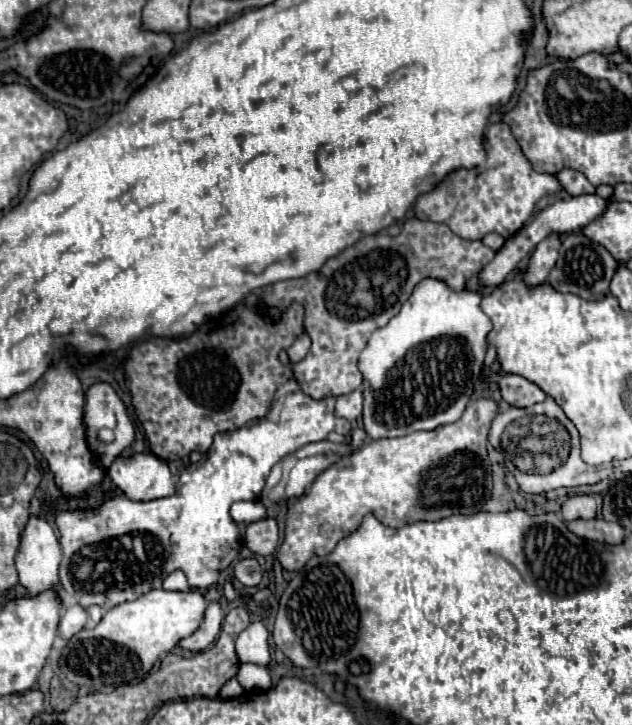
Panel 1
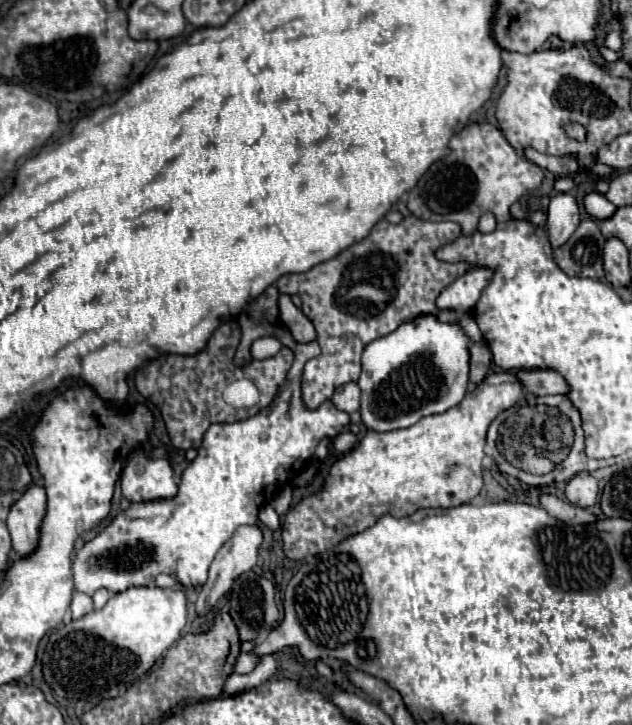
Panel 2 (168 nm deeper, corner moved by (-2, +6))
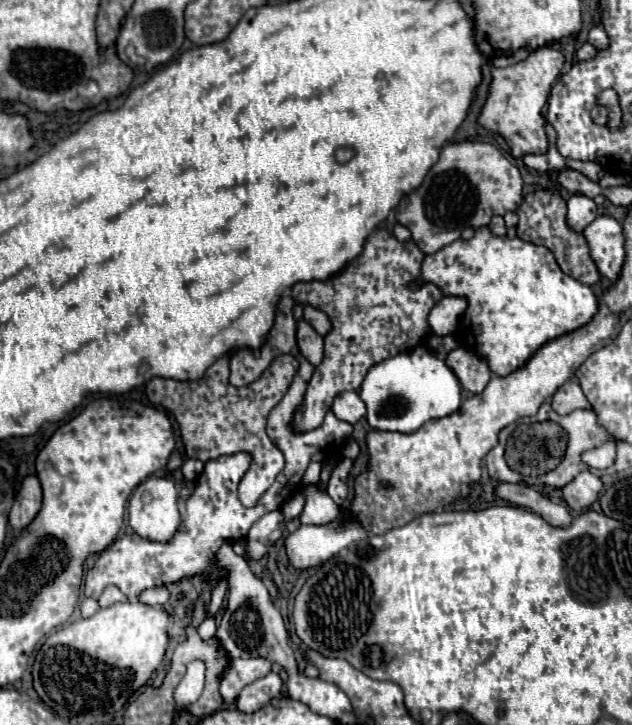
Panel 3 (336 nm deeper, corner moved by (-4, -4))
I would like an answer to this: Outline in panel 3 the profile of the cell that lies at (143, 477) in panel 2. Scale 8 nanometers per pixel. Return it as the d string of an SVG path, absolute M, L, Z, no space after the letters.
M148 477L142 481L130 501L128 501L128 523L130 527L144 539L152 541L168 541L178 525L180 525L180 511L178 511L178 491L176 485L166 477Z

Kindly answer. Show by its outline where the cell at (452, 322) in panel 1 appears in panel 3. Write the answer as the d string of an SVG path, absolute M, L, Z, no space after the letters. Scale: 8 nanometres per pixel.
M420 345L376 363L362 381L360 397L366 403L366 419L372 429L414 433L430 419L456 413L462 405L462 387L446 361Z

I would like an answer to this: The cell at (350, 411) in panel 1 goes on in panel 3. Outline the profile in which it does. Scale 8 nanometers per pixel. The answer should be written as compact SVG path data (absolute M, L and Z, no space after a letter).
M344 391L344 393L340 393L340 395L334 399L332 413L334 413L338 419L354 425L360 417L364 417L366 405L364 405L364 401L360 399L360 395L358 395L356 391Z

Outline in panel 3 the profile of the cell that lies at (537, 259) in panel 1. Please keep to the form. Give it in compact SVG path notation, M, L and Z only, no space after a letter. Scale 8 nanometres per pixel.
M572 195L568 199L566 223L572 231L582 233L596 219L596 203L586 195Z

